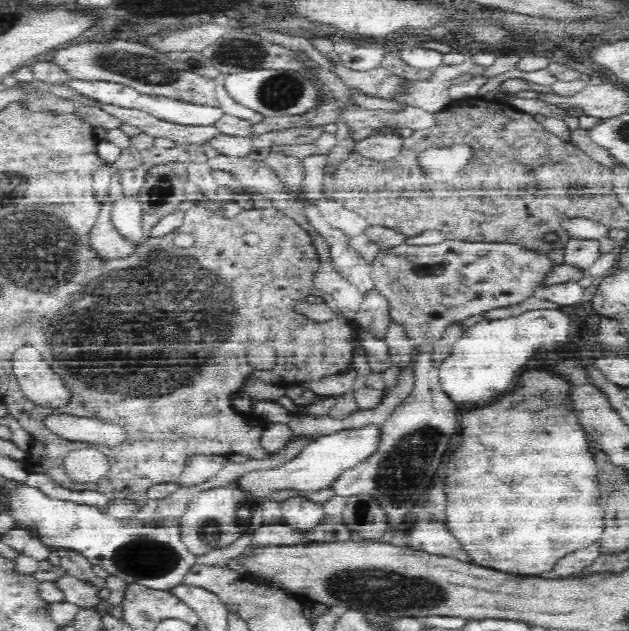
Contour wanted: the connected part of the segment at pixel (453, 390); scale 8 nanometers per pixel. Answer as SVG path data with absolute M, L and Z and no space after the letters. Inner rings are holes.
M560 309L528 310L507 319L481 319L455 342L449 359L438 368L443 390L455 403L477 402L495 397L513 386L515 373L531 357L567 341L569 317Z

